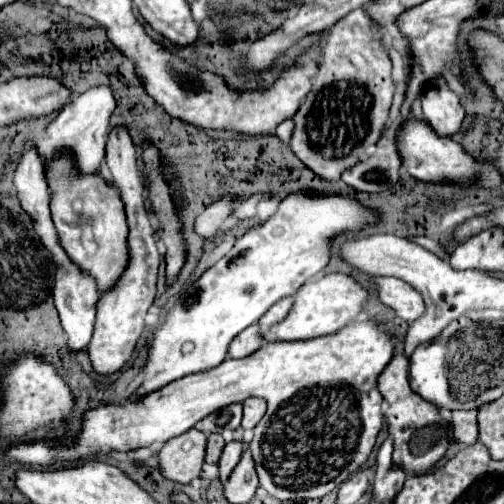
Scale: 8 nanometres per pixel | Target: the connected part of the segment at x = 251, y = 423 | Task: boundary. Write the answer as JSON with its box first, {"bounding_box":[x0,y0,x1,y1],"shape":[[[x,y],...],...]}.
{"bounding_box":[242,398,266,430],"shape":[[[248,398],[244,402],[244,418],[242,418],[242,428],[252,430],[264,416],[266,412],[266,402],[262,398]]]}

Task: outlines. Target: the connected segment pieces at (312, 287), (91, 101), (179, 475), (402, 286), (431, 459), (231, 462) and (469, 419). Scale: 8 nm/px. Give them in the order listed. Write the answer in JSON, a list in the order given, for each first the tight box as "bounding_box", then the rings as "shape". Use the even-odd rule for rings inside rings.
[{"bounding_box":[266,274,368,340],"shape":[[[320,274],[312,280],[308,280],[294,296],[294,306],[286,320],[280,324],[274,324],[266,332],[266,340],[308,340],[318,338],[326,334],[334,334],[340,328],[344,328],[348,322],[356,320],[362,306],[368,300],[368,290],[354,280],[350,274]]]},{"bounding_box":[32,86,116,174],"shape":[[[94,86],[80,96],[76,96],[72,102],[68,102],[62,108],[62,112],[46,127],[46,134],[42,138],[32,140],[32,144],[42,154],[44,162],[50,160],[50,156],[60,148],[70,148],[76,154],[78,168],[82,168],[84,174],[100,172],[102,170],[102,158],[104,158],[104,146],[110,132],[110,116],[116,108],[116,100],[112,96],[112,90],[108,86]]]},{"bounding_box":[158,428,206,484],"shape":[[[196,428],[168,440],[158,452],[158,470],[164,478],[190,484],[192,478],[200,476],[200,466],[204,462],[206,436]]]},{"bounding_box":[376,276,426,324],"shape":[[[388,276],[376,278],[376,284],[378,284],[378,298],[386,306],[390,306],[396,312],[396,316],[406,320],[408,324],[418,320],[418,316],[422,316],[426,306],[422,304],[422,296],[418,296],[418,292],[410,288],[410,284]]]},{"bounding_box":[378,354,450,476],"shape":[[[394,354],[390,364],[378,378],[380,394],[386,400],[386,422],[388,432],[394,442],[394,466],[408,472],[408,476],[420,476],[430,472],[448,452],[450,448],[450,422],[446,422],[434,404],[422,400],[408,386],[408,358],[404,354]]]},{"bounding_box":[218,442,244,484],"shape":[[[228,442],[228,444],[226,444],[226,448],[224,448],[224,452],[222,452],[220,460],[218,460],[220,482],[222,482],[222,484],[226,484],[230,472],[232,472],[234,466],[238,464],[242,450],[244,450],[244,444],[242,444],[242,442]]]},{"bounding_box":[452,410,478,444],"shape":[[[454,410],[452,432],[462,444],[474,444],[478,440],[478,410]]]}]

